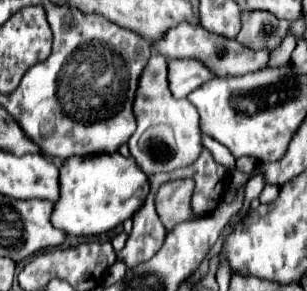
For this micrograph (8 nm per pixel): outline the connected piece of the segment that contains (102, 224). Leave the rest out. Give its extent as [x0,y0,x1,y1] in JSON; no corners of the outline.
[51,155,149,235]

